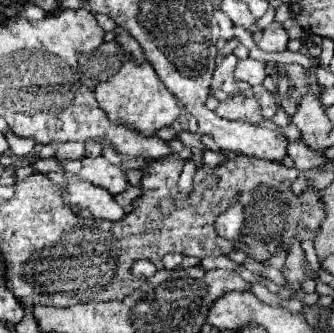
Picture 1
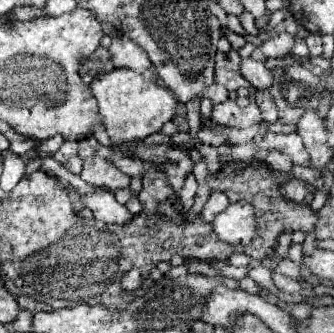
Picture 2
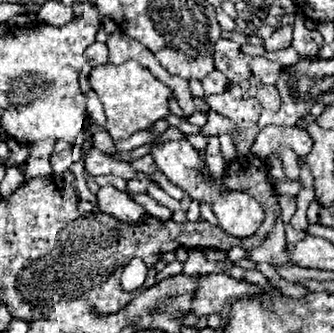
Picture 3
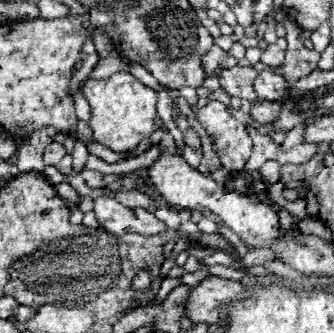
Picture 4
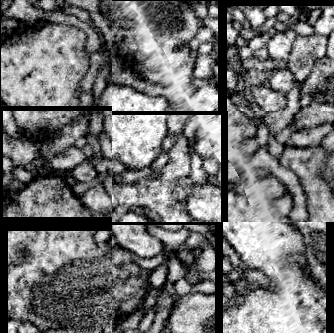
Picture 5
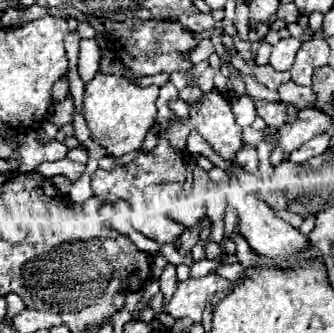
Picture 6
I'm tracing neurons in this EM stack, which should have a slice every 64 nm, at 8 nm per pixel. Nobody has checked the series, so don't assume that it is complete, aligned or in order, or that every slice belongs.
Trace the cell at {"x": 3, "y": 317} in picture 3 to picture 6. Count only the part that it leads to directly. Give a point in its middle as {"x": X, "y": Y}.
{"x": 0, "y": 309}

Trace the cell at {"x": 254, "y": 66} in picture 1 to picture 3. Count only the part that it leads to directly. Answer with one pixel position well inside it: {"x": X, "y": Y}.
{"x": 267, "y": 72}

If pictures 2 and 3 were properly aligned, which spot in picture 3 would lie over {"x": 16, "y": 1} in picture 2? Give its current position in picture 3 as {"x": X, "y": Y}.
{"x": 16, "y": 10}

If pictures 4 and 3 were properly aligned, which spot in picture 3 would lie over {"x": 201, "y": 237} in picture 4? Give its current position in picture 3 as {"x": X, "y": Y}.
{"x": 193, "y": 231}

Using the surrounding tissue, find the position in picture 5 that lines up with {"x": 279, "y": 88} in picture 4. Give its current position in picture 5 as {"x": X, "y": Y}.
{"x": 283, "y": 77}

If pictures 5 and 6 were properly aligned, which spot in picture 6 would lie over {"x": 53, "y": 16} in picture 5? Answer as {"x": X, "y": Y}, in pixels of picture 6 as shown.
{"x": 38, "y": 9}

